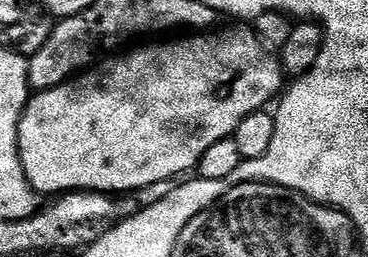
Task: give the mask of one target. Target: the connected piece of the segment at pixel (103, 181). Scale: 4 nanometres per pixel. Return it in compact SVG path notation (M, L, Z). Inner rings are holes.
M252 28L229 29L226 33L213 32L217 31L205 31L200 35L185 35L182 41L165 41L162 45L145 45L142 49L131 50L130 53L121 51L116 55L106 56L100 63L94 64L88 71L73 77L72 80L65 81L53 89L34 92L30 96L19 123L19 155L23 163L23 171L27 175L31 187L41 195L46 195L45 193L64 195L74 191L133 195L145 189L149 184L178 178L181 173L196 170L200 166L207 147L215 147L215 143L230 140L234 131L239 127L239 123L243 123L243 119L247 119L247 115L262 112L268 106L265 104L273 96L276 98L282 92L287 81L287 74L282 69L280 60L263 48Z

